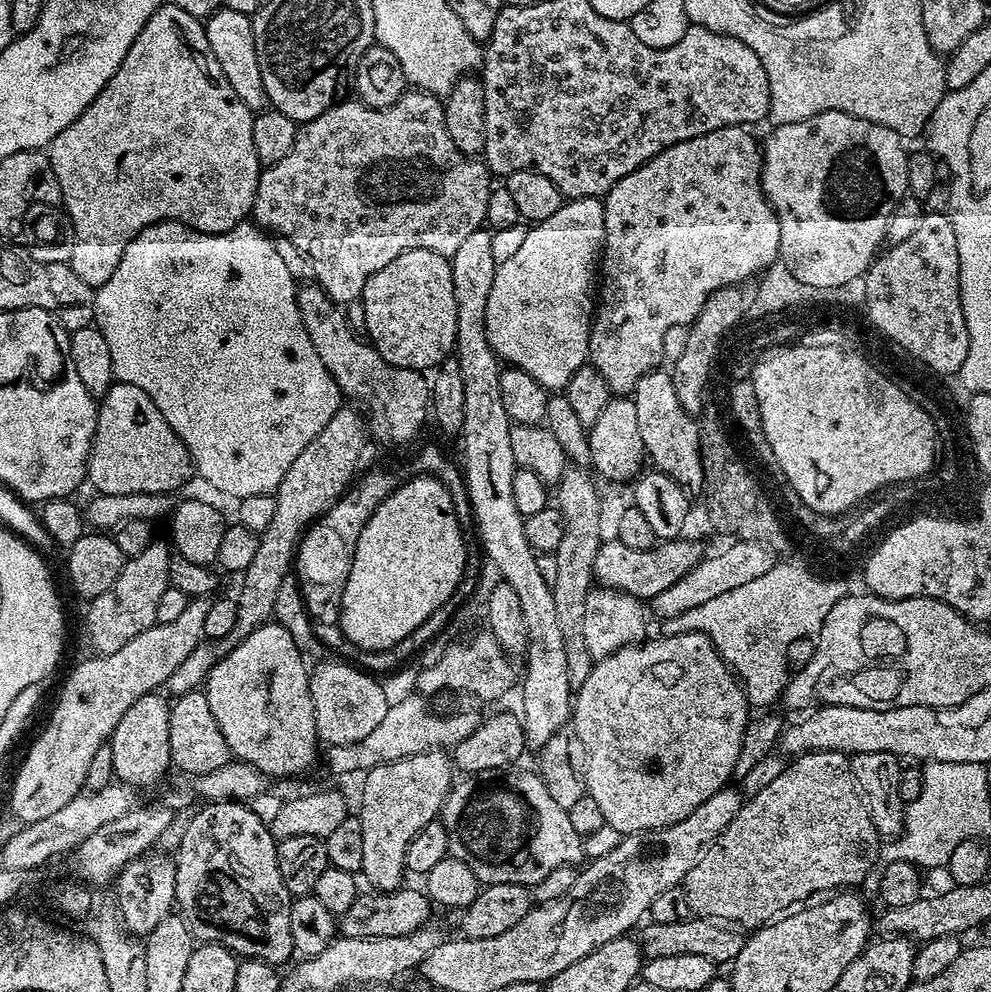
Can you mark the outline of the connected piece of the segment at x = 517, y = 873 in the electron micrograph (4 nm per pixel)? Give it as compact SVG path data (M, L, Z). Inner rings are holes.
M536 774L522 777L520 784L514 785L513 788L507 788L502 781L496 780L485 788L474 789L456 820L454 844L455 847L456 844L460 847L460 859L467 862L470 870L474 870L474 874L484 886L502 882L540 886L545 883L547 875L559 867L580 866L586 860L584 843L570 823L568 809L558 806L558 802L554 802L554 798L548 796L544 781Z

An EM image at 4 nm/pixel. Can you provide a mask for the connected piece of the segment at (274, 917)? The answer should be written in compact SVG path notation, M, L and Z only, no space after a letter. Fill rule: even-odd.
M218 800L205 803L192 816L192 821L180 836L174 863L176 866L175 907L184 918L184 925L197 941L221 944L237 957L261 960L273 966L287 965L293 959L290 938L290 897L284 889L280 867L276 861L277 839L267 823L260 821L258 813L244 802Z

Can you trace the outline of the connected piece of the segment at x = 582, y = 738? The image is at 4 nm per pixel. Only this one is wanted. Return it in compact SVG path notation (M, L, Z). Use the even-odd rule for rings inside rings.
M684 632L681 636L669 636L667 634L661 635L661 640L651 640L651 638L645 639L641 643L630 644L628 647L620 648L614 653L609 654L604 659L597 659L593 663L592 669L589 672L589 677L582 682L580 688L575 689L574 699L572 701L572 707L570 709L570 728L574 733L577 740L580 741L580 745L584 747L584 753L586 754L586 766L584 767L584 787L587 795L594 798L594 802L598 802L598 810L602 810L604 815L604 822L610 826L614 826L614 830L618 830L622 834L645 834L644 832L652 832L657 830L663 830L671 826L671 824L677 824L682 822L682 818L686 818L694 810L698 810L698 806L702 806L702 802L706 802L711 798L713 794L720 791L733 779L732 771L735 768L735 762L738 761L740 747L743 744L744 730L749 724L750 713L748 714L748 708L750 709L750 701L746 695L745 689L738 683L737 677L733 675L727 664L724 663L724 659L716 653L716 648L708 638L701 635L700 632Z

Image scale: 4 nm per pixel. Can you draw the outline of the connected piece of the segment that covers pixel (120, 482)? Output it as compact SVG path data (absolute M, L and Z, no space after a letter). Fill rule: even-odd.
M116 382L104 394L96 413L96 437L92 440L92 454L88 460L87 483L92 483L101 496L130 496L143 492L172 494L175 488L182 487L188 475L193 475L192 457L146 390Z

